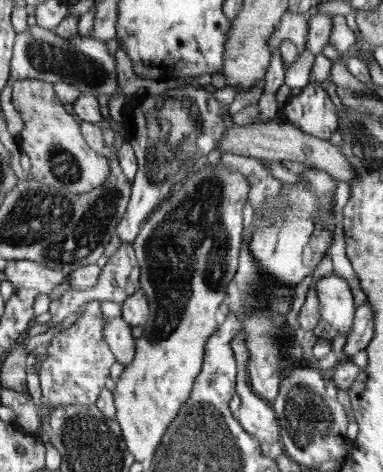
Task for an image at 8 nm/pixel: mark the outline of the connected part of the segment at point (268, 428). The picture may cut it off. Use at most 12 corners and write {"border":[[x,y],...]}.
{"border":[[238,364],[238,423],[254,439],[281,441],[277,414]]}

